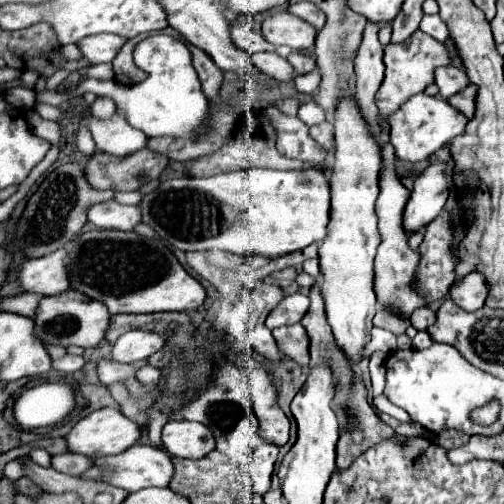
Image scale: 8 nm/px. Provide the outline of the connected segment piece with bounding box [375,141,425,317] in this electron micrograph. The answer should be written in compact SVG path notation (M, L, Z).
M379 141L381 147L381 157L383 157L383 169L379 175L379 197L377 197L377 217L379 217L379 235L381 235L381 245L377 249L375 257L375 293L381 305L393 307L401 311L405 317L413 313L413 309L423 307L423 299L411 291L411 275L415 273L419 255L409 247L409 235L403 225L403 211L409 199L409 189L403 187L399 181L399 175L395 171L395 155L391 143Z

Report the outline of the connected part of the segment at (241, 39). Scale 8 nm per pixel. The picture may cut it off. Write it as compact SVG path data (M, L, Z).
M231 25L231 37L237 47L245 49L249 55L255 55L259 51L275 51L275 45L267 43L261 33L249 29L247 25Z

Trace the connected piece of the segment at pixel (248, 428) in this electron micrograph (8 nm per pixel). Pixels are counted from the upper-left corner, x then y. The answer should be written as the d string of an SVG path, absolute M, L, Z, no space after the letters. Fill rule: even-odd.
M223 363L213 383L205 391L201 391L201 395L197 395L193 401L185 405L183 417L189 421L199 421L213 431L213 437L217 441L215 449L229 457L231 463L237 463L239 471L251 479L253 493L263 495L271 487L271 473L277 461L279 447L271 447L269 443L263 443L263 439L259 439L249 379L239 367Z

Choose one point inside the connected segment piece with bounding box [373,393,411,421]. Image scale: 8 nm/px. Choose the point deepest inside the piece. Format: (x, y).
(381, 402)

